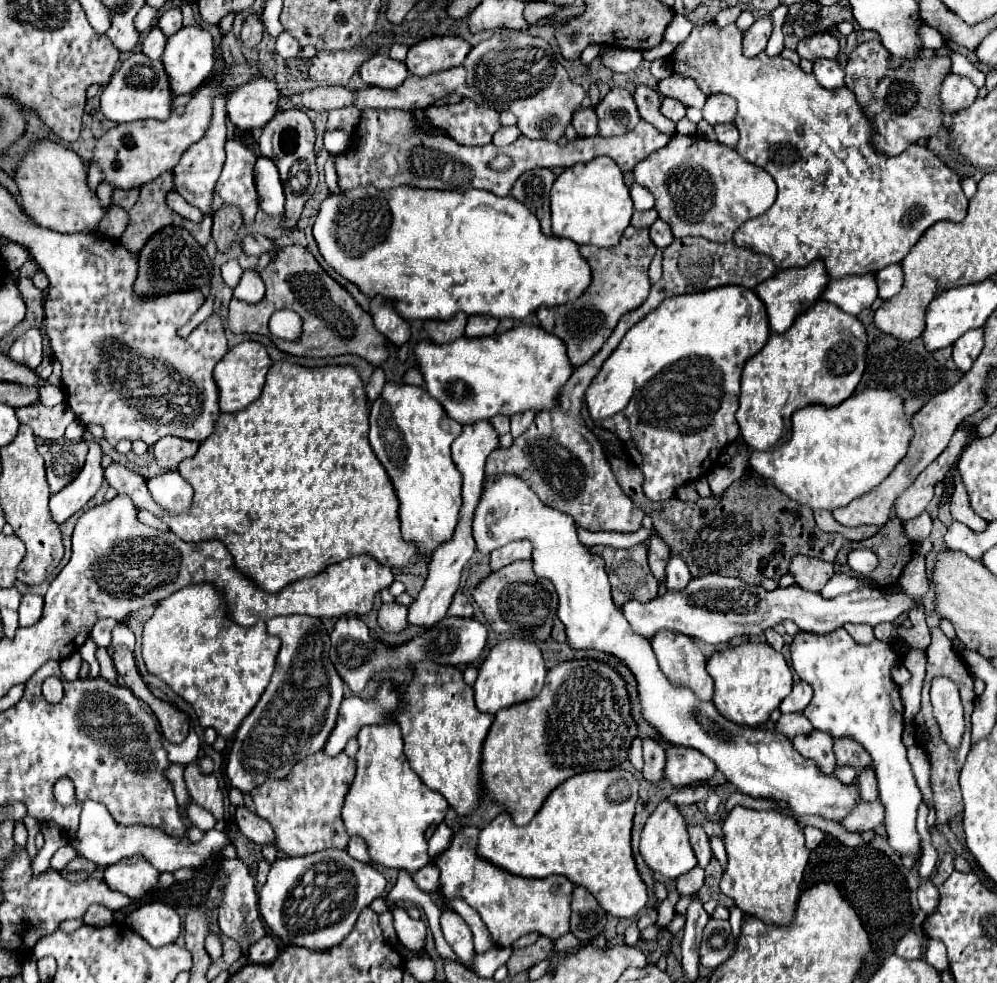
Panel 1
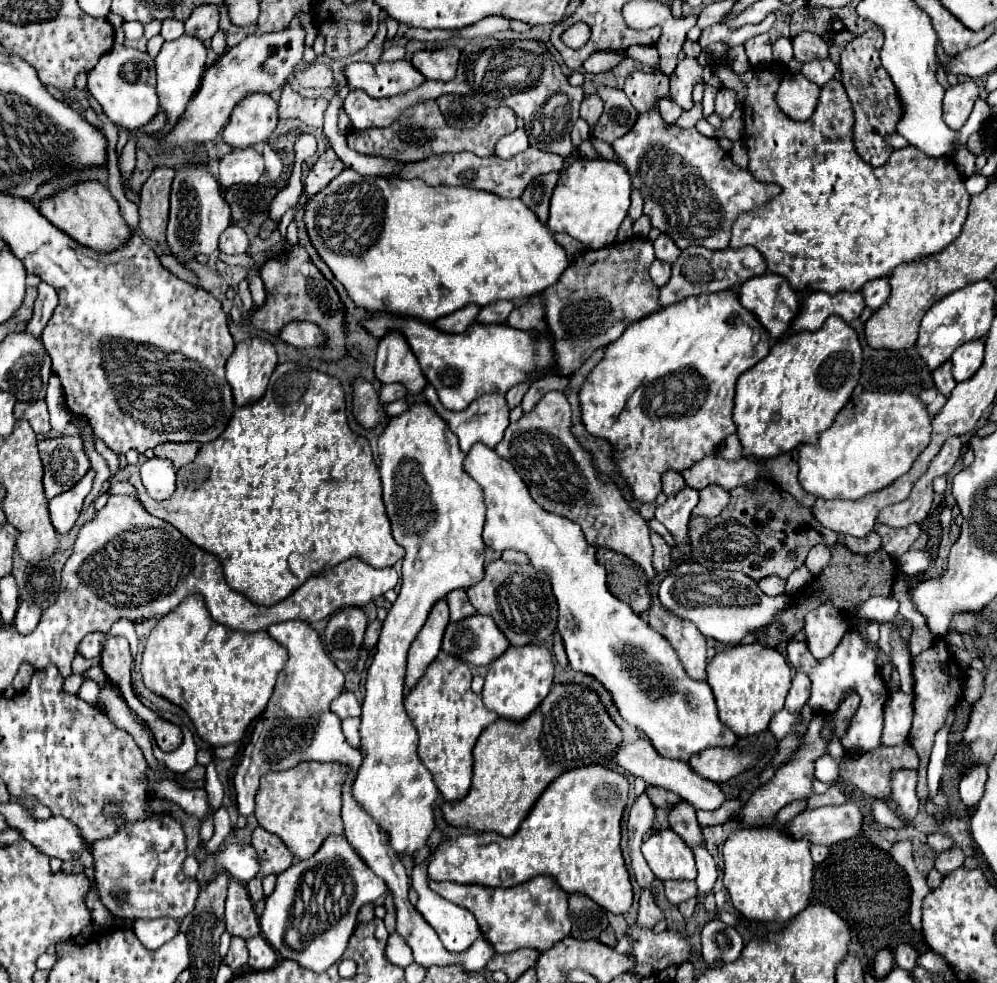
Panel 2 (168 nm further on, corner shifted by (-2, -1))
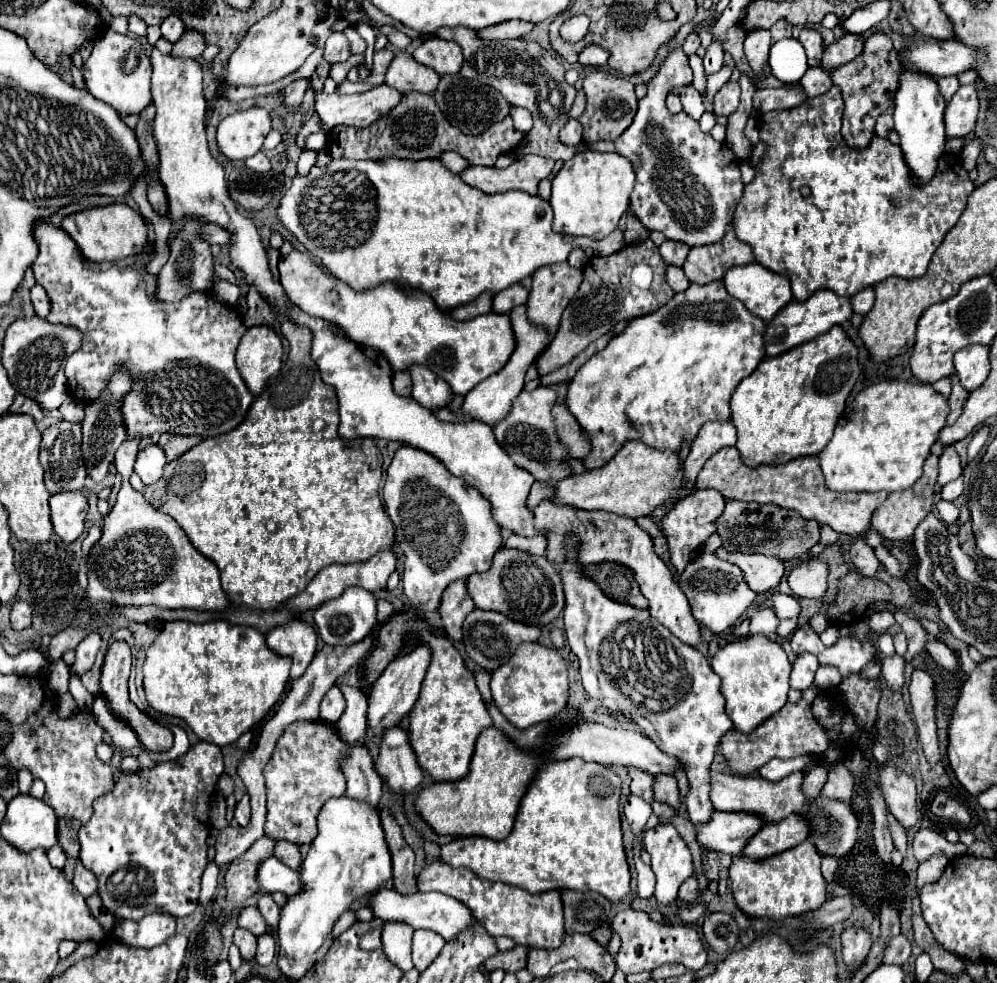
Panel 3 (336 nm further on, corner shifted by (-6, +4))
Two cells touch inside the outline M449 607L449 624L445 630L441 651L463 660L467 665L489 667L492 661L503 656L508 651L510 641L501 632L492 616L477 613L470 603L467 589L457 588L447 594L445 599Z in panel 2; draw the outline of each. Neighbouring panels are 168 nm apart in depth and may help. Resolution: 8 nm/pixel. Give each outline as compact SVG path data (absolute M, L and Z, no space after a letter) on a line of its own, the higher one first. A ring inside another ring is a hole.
M457 588L447 594L445 599L449 607L449 622L460 621L467 616L477 614L476 608L470 603L467 596L467 589Z
M477 613L460 621L449 622L441 651L463 660L469 666L489 667L492 661L508 651L510 645L492 616Z

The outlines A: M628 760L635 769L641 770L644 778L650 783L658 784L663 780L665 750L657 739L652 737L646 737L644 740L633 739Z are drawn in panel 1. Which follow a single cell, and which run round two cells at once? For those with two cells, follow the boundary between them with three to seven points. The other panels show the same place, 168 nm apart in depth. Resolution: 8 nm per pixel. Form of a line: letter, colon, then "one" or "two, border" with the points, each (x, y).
A: two, border (643, 740), (642, 755), (641, 770)

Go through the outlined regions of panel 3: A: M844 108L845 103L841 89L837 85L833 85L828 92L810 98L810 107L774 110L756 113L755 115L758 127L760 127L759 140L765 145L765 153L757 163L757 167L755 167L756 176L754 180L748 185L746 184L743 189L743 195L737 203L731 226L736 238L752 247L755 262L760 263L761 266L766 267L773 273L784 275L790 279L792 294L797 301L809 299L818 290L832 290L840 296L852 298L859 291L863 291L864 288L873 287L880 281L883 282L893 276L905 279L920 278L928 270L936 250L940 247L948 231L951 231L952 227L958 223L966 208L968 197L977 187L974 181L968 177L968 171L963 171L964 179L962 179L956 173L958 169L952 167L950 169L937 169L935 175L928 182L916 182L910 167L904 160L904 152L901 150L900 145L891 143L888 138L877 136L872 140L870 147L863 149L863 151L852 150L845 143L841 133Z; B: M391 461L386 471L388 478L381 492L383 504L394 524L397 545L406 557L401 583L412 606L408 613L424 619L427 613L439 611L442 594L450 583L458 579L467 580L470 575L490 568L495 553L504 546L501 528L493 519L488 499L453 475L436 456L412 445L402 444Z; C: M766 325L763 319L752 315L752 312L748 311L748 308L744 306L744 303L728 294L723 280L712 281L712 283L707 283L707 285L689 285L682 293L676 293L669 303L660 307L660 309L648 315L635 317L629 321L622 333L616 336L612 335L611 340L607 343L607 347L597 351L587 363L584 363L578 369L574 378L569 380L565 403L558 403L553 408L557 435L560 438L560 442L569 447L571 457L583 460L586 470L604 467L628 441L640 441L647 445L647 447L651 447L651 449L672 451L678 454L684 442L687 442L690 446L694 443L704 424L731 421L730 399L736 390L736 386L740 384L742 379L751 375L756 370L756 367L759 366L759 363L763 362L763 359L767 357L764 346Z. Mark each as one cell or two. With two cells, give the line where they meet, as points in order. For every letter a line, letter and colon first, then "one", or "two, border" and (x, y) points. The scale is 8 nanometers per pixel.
A: one
B: one
C: two, border (565, 403), (569, 412), (577, 420), (589, 439), (590, 451), (583, 460)

